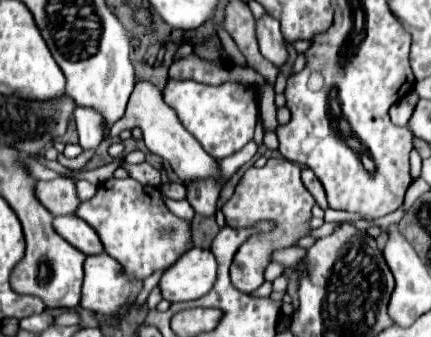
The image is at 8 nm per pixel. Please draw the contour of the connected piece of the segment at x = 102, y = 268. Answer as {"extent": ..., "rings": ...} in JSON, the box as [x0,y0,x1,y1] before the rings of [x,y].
{"extent":[81,252,143,314],"rings":[[[103,252],[103,254],[87,256],[87,260],[85,260],[85,280],[83,280],[83,288],[85,288],[85,302],[81,300],[81,306],[85,306],[91,312],[113,314],[125,302],[135,302],[137,294],[143,288],[143,282],[139,282],[139,280],[133,280],[131,282],[123,274],[123,268],[119,268],[119,262],[113,260],[109,254]]]}

